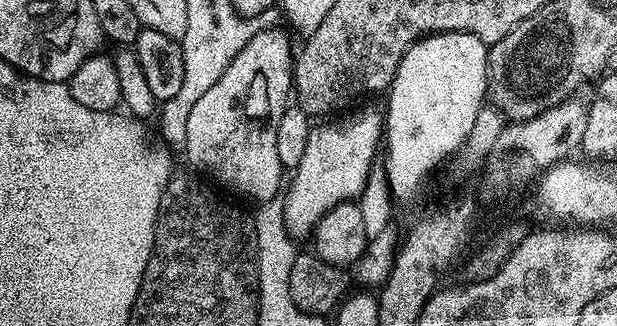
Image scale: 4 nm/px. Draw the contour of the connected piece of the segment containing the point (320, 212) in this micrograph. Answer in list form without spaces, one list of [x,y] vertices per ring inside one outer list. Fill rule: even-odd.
[[[358,110],[355,114],[347,113],[347,118],[326,120],[323,126],[315,125],[308,136],[308,148],[300,164],[292,172],[288,189],[285,191],[286,202],[281,203],[286,217],[286,227],[291,238],[309,239],[314,226],[332,208],[341,202],[358,200],[369,178],[374,157],[379,157],[380,147],[384,142],[384,114],[378,110]],[[338,121],[339,122],[334,122]],[[290,186],[290,191],[289,190]]]

